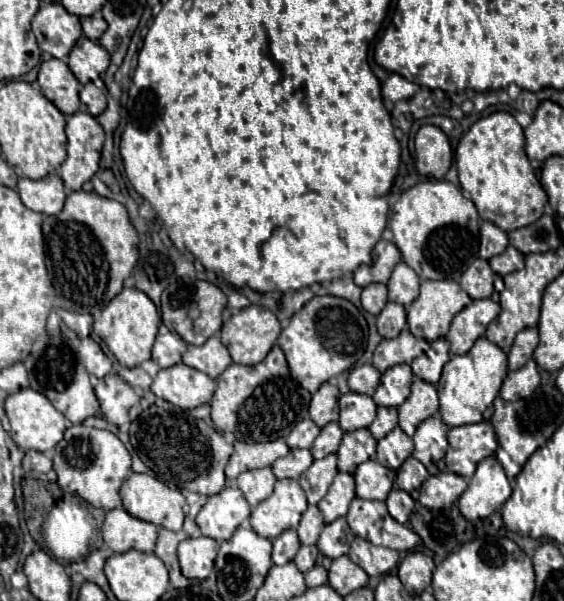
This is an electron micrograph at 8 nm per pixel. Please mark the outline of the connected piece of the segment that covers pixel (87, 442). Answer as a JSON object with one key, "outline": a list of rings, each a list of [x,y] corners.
{"outline":[[[75,424],[65,430],[65,438],[55,446],[53,470],[59,476],[57,484],[63,492],[77,494],[93,508],[109,512],[121,506],[119,488],[131,474],[131,456],[125,444],[113,432]]]}

